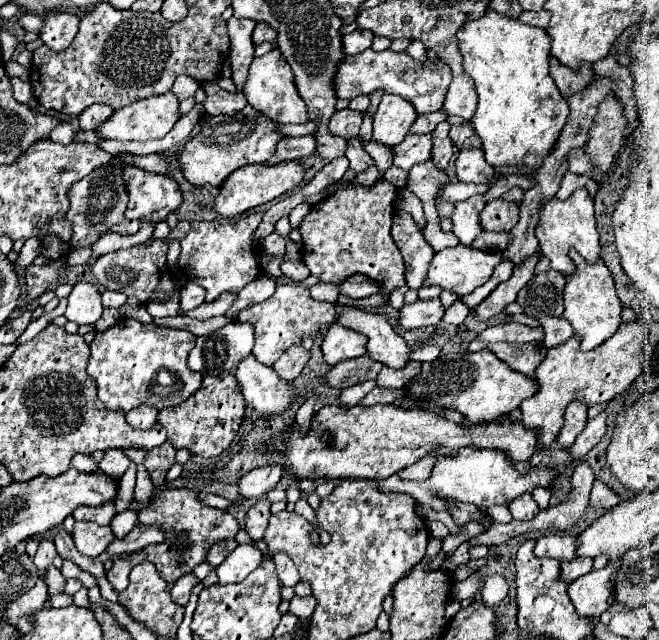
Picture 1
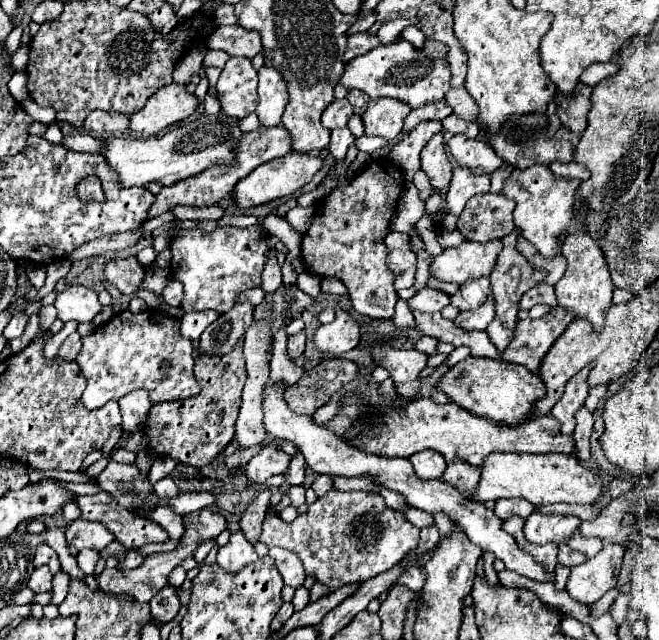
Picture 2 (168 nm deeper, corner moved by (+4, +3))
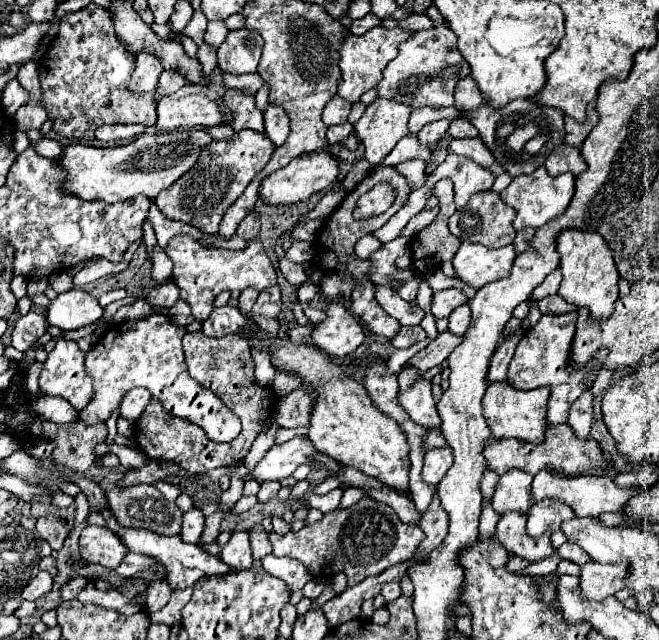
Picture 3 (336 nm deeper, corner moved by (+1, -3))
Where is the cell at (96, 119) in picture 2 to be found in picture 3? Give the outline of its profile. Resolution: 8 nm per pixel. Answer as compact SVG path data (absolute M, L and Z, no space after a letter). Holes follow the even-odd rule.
M101 125L95 131L95 137L101 141L133 141L143 135L145 125Z

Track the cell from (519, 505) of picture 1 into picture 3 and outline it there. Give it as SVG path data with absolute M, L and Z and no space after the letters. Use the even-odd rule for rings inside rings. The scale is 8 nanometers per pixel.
M509 471L507 475L503 475L497 483L495 495L491 499L493 509L501 515L507 511L519 511L519 513L527 513L533 503L529 499L529 481L533 479L533 475L523 473L523 471Z

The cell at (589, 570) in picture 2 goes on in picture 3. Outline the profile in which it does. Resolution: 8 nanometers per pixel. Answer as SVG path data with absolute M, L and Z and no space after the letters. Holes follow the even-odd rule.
M591 561L581 567L579 575L579 587L583 599L589 601L603 601L611 595L615 595L625 585L625 565L603 565L597 561Z

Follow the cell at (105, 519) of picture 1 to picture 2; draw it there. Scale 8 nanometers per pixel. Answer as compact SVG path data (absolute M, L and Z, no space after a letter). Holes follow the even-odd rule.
M104 491L78 497L76 503L80 505L84 519L102 523L128 549L140 549L146 543L168 541L168 533L158 523L120 507L114 497Z

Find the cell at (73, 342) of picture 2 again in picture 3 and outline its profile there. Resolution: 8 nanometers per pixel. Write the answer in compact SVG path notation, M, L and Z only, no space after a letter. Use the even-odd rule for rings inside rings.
M59 339L39 377L39 387L47 395L65 397L77 411L81 411L93 397L91 379L83 365L85 353L75 341Z

